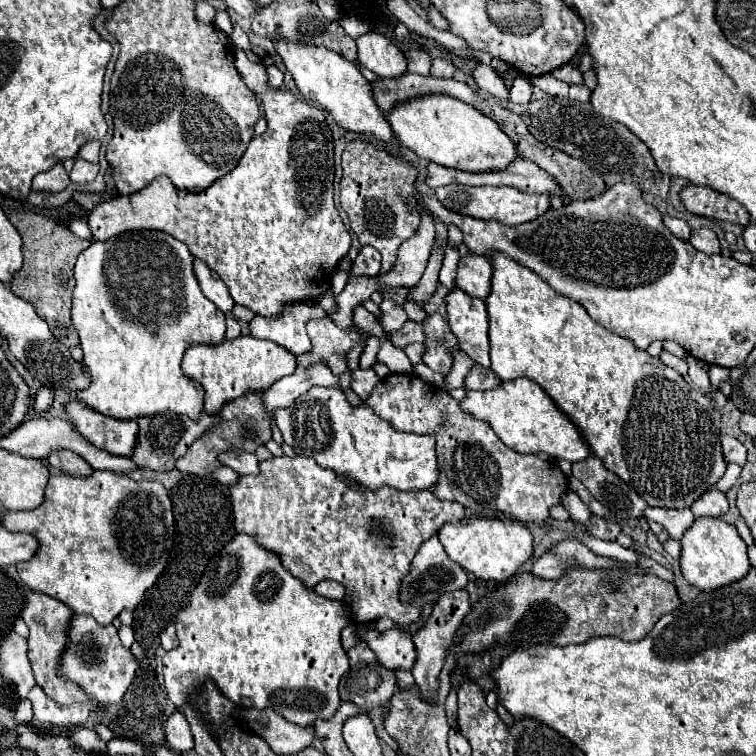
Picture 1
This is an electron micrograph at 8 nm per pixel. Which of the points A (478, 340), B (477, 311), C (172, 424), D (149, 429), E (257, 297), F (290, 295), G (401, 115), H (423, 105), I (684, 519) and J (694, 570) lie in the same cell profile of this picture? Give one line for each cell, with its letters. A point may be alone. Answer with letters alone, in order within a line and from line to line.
A B
C D
E F
G H
I
J

